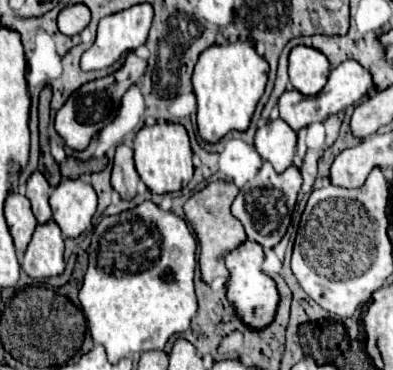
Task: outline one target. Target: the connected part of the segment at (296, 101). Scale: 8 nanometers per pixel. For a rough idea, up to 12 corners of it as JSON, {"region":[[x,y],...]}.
{"region":[[357,61],[331,71],[317,97],[295,89],[279,99],[293,131],[355,105],[371,87]]}

